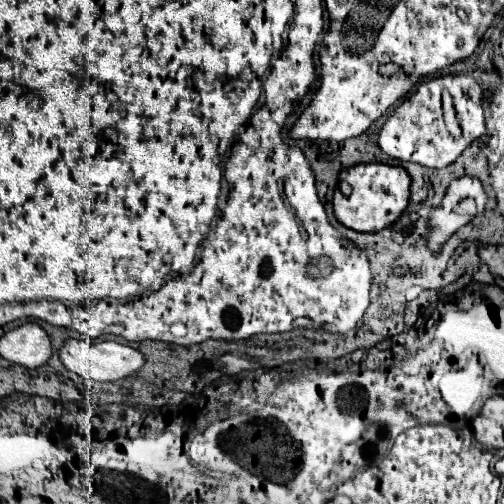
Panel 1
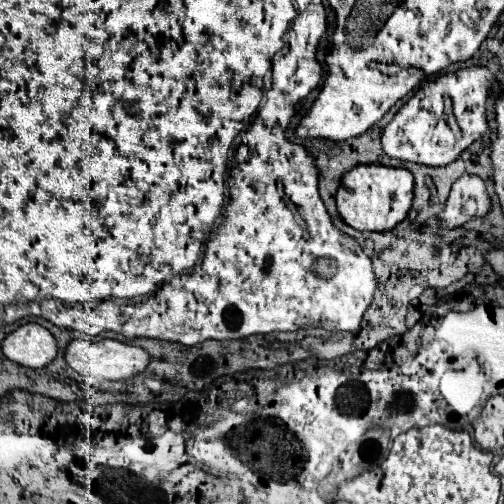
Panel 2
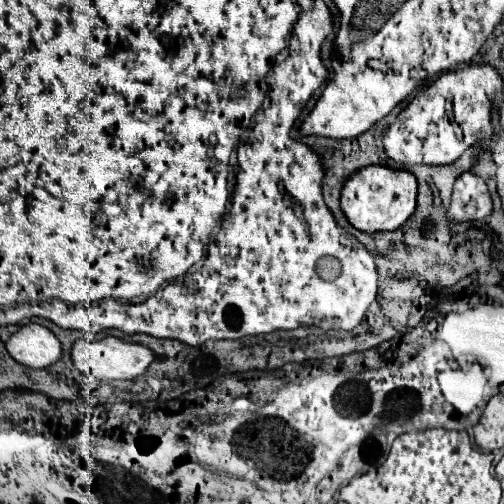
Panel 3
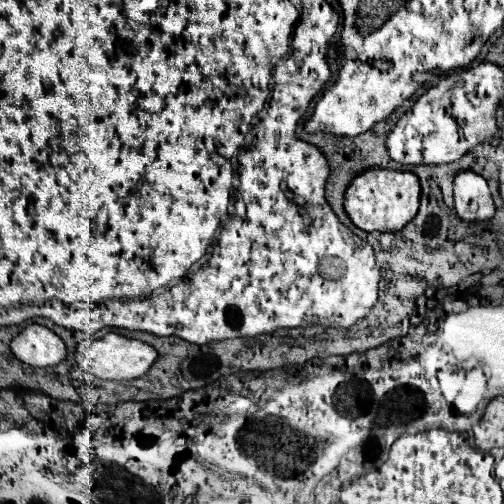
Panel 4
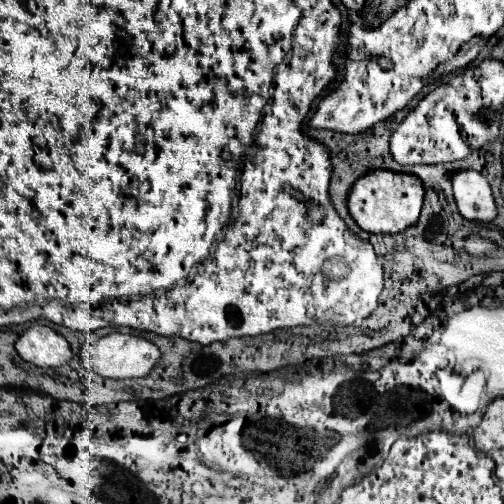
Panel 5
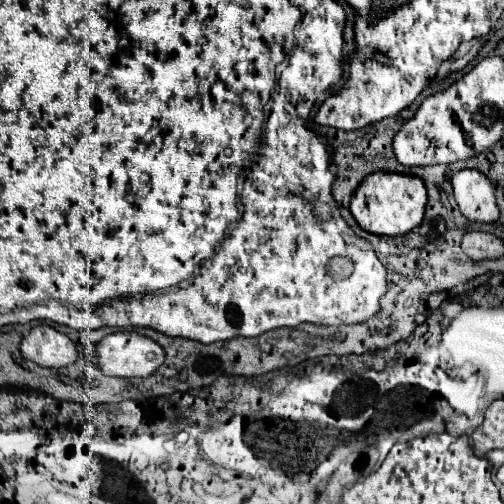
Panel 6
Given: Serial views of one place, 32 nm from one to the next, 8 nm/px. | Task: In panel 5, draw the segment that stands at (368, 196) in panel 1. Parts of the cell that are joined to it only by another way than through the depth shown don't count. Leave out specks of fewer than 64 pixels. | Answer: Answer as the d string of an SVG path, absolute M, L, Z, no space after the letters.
M370 170L360 176L348 192L348 212L352 220L370 234L396 234L406 230L410 224L416 224L424 202L424 188L418 176L392 172L392 170Z

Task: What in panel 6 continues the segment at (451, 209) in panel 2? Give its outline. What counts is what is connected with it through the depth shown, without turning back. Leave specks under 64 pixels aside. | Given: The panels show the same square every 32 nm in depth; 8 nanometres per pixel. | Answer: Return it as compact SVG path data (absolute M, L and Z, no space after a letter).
M460 170L452 176L454 198L464 218L492 224L498 220L494 186L478 170Z

